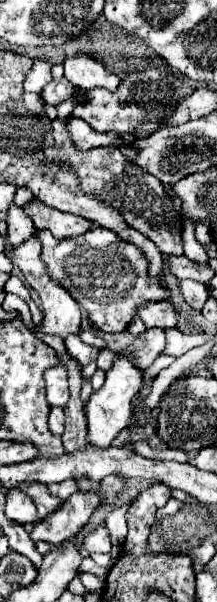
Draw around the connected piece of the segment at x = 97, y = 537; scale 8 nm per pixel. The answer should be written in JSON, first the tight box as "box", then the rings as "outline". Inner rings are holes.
{"box":[83,525,111,553],"outline":[[[97,525],[83,541],[83,549],[89,553],[109,553],[111,543],[109,543],[109,531],[105,525]]]}

